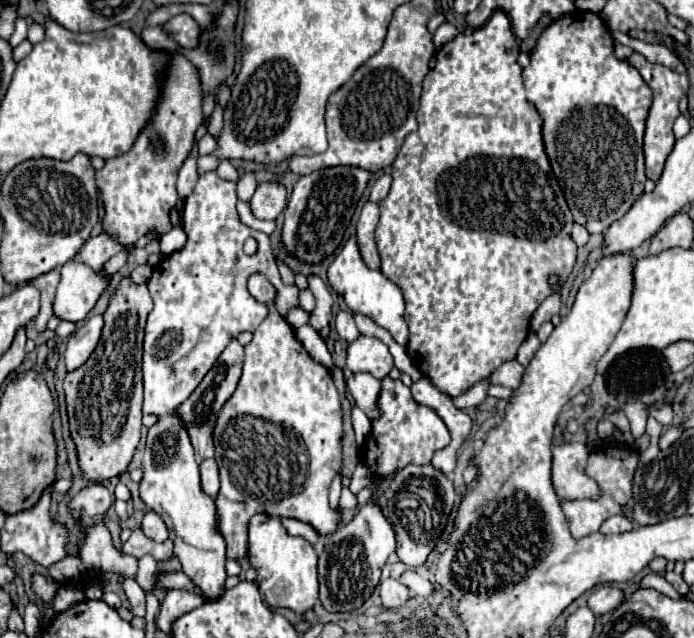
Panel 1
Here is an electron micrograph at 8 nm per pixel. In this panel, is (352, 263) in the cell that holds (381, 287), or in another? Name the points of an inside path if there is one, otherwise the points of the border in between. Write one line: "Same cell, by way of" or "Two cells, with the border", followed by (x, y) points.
Same cell, by way of (365, 279)

